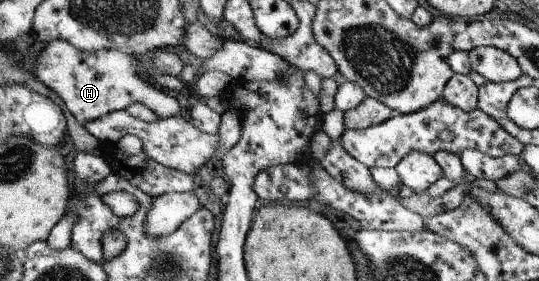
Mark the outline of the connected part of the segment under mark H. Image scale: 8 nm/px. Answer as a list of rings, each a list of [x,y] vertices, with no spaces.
[[[54,40],[41,52],[39,78],[55,90],[68,104],[76,118],[86,127],[92,120],[124,110],[136,102],[146,105],[159,120],[180,116],[180,104],[176,98],[148,86],[136,70],[136,60],[122,50],[88,52],[68,40]]]

